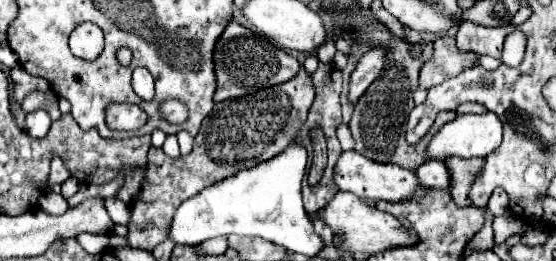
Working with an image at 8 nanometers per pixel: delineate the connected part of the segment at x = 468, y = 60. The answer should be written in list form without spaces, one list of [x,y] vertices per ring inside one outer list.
[[[439,36],[435,40],[433,58],[421,68],[419,86],[429,90],[435,84],[441,84],[449,78],[459,76],[463,70],[477,64],[477,54],[461,52],[451,36]]]

